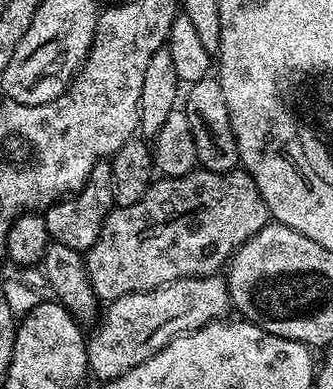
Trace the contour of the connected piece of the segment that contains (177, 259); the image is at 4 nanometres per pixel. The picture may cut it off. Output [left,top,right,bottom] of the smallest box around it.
[84,169,270,301]

